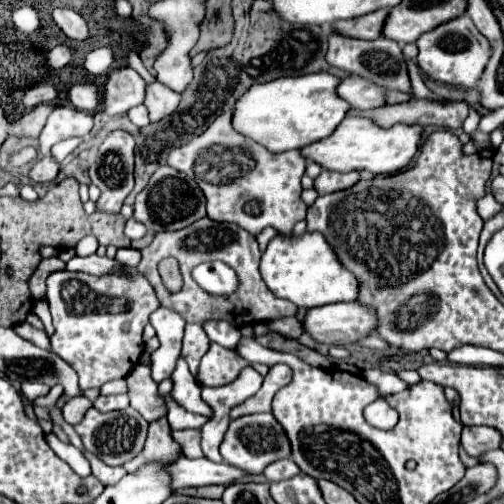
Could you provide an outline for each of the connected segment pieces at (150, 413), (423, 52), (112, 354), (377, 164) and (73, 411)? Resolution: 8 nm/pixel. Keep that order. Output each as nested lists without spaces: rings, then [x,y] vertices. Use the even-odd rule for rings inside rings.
[[[138,365],[128,377],[130,407],[134,407],[146,421],[154,421],[166,415],[164,399],[158,395],[158,385],[150,377],[150,367]]]
[[[468,15],[446,21],[430,33],[424,33],[416,41],[416,45],[420,49],[418,65],[428,77],[464,89],[478,87],[478,81],[482,79],[482,73],[490,59],[490,41],[486,41],[486,37],[480,35],[476,29],[468,29]]]
[[[56,271],[48,277],[48,305],[54,321],[54,335],[50,337],[52,351],[58,353],[66,363],[74,367],[74,371],[80,377],[80,389],[92,389],[100,387],[106,381],[124,379],[130,369],[138,365],[138,359],[144,351],[142,341],[142,329],[148,323],[148,317],[154,309],[160,307],[160,301],[152,289],[152,285],[142,277],[136,275],[132,281],[124,277],[92,277],[88,273],[70,273],[70,271]]]
[[[346,117],[338,129],[316,143],[310,143],[300,149],[302,157],[318,163],[322,169],[348,173],[348,171],[370,171],[374,175],[392,175],[408,167],[420,145],[420,125],[394,125],[382,129],[366,117]]]
[[[76,395],[76,397],[66,397],[66,403],[62,407],[64,419],[74,425],[82,419],[82,415],[92,407],[92,401],[86,395]]]

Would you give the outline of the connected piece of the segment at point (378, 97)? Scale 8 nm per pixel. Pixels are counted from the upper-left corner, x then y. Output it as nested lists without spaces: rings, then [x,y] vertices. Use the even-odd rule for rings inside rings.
[[[354,75],[342,79],[336,89],[338,97],[348,101],[356,109],[382,107],[384,105],[384,91],[386,89],[382,89],[370,81],[364,81],[360,77],[354,77]]]

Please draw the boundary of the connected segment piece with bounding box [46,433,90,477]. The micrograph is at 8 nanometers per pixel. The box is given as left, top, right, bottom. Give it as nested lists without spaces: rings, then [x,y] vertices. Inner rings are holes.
[[[54,433],[46,435],[46,443],[48,443],[48,445],[52,447],[52,451],[54,451],[60,459],[64,459],[80,477],[88,477],[88,475],[90,475],[90,463],[88,463],[88,459],[86,459],[74,445],[62,443]]]

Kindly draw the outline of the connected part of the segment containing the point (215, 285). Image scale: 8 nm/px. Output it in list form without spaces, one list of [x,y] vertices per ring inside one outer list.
[[[210,261],[210,263],[202,263],[194,269],[194,279],[196,283],[212,293],[212,295],[228,295],[236,289],[238,279],[236,273],[222,261]]]

